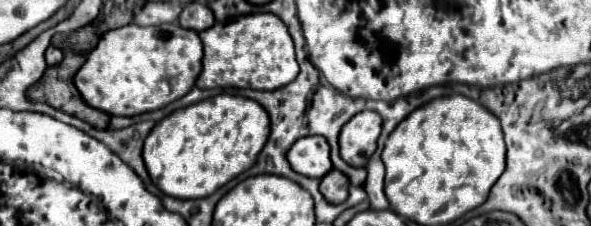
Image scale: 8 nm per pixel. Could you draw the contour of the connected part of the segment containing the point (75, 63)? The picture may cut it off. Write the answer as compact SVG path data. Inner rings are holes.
M66 52L64 60L56 66L50 66L44 72L42 80L28 90L28 96L32 102L50 104L52 108L72 114L94 128L108 128L110 116L88 106L72 82L74 74L80 70L84 60L86 58L78 52Z

